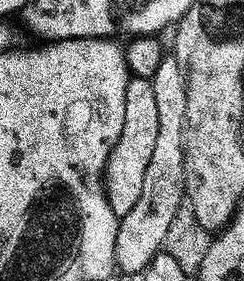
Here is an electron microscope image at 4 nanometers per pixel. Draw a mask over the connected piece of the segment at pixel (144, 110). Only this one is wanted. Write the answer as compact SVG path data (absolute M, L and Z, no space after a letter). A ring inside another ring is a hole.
M129 77L126 84L126 120L122 120L122 133L118 135L118 144L114 144L104 169L104 195L117 218L126 216L126 212L134 208L142 192L142 183L146 168L150 164L150 155L154 152L156 137L158 107L154 101L154 84L151 78Z

